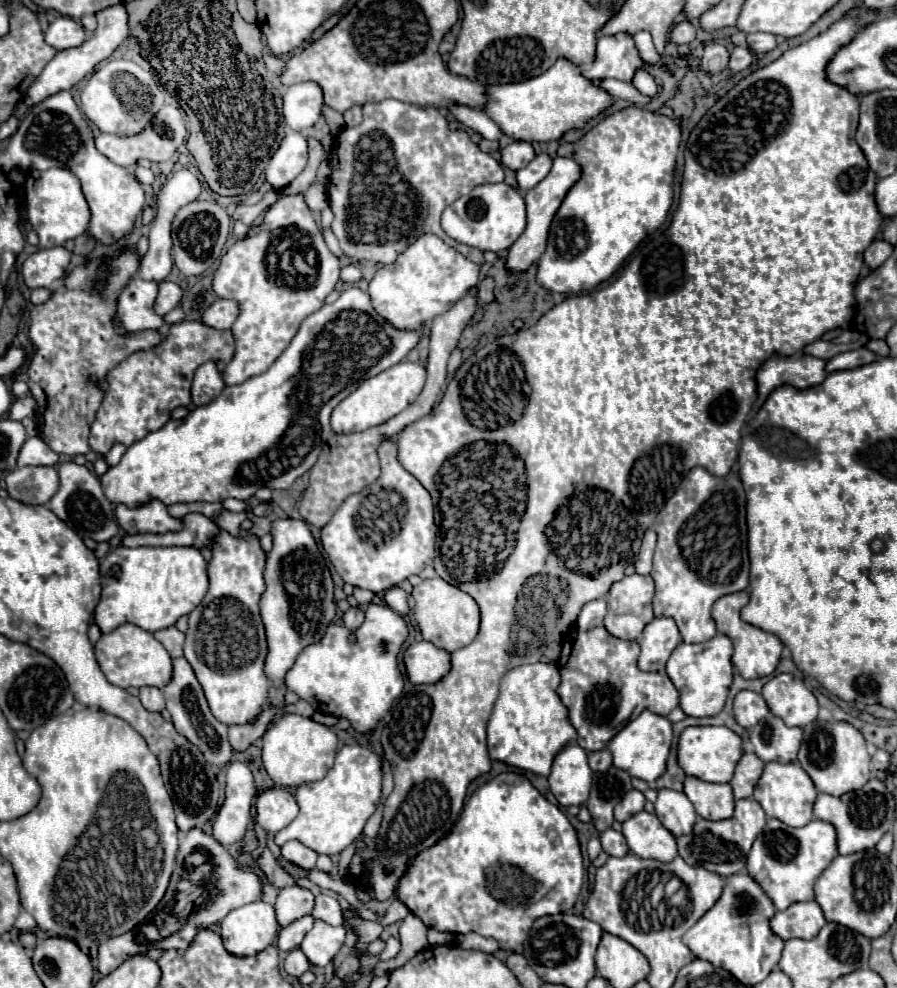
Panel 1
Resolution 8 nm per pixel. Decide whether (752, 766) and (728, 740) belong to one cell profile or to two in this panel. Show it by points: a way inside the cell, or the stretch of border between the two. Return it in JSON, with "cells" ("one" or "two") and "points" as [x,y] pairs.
{"cells":"two","points":[[729,783],[732,780],[737,762],[740,760],[741,754],[747,749]]}

